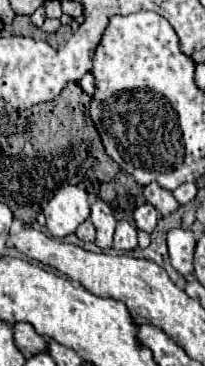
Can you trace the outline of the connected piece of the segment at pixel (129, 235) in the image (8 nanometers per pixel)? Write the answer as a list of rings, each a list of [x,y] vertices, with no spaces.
[[[127,220],[117,222],[115,236],[113,236],[113,248],[115,250],[135,250],[137,248],[137,228],[131,226]]]

